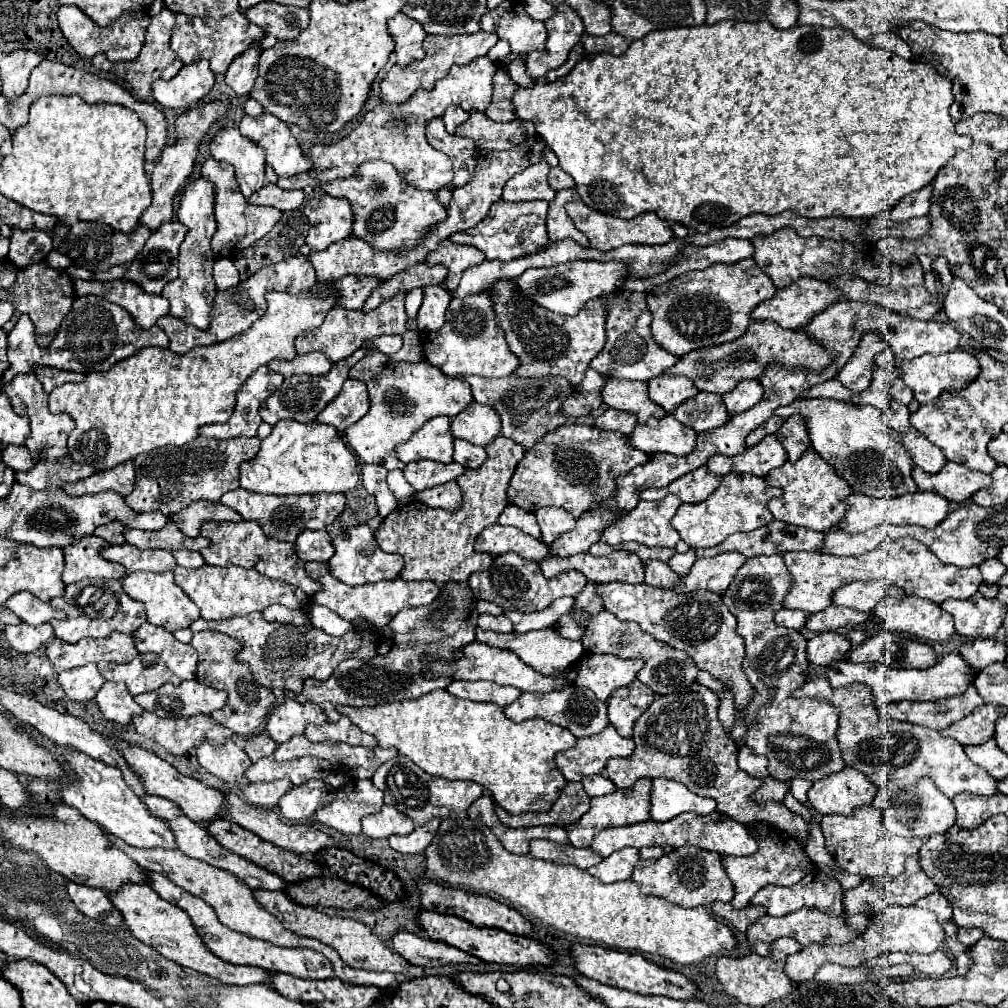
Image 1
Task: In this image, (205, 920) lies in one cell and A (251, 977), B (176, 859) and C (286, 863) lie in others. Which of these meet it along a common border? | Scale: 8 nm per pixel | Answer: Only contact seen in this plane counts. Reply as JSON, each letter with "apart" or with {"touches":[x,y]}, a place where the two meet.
{"A":{"touches":[199,935]},"B":{"touches":[239,931]},"C":"apart"}

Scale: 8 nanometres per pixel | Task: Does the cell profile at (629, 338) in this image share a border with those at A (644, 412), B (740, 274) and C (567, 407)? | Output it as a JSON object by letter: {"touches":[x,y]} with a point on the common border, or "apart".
{"A":{"touches":[628,379]},"B":{"touches":[651,331]},"C":{"touches":[598,372]}}

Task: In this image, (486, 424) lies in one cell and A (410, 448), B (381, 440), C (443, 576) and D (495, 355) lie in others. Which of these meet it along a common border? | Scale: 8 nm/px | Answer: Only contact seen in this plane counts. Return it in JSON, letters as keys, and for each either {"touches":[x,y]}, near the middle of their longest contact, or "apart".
{"A":{"touches":[450,430]},"B":{"touches":[463,409]},"C":{"touches":[492,441]},"D":"apart"}

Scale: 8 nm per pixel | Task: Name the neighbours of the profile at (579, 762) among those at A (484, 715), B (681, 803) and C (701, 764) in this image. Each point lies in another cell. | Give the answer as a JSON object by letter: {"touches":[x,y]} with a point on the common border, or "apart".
{"A":{"touches":[555,761]},"B":"apart","C":{"touches":[621,757]}}

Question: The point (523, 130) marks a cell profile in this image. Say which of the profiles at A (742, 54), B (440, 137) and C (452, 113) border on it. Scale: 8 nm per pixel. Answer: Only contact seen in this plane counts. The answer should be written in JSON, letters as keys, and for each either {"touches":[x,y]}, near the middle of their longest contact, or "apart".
{"A":{"touches":[525,120]},"B":{"touches":[470,139]},"C":{"touches":[462,124]}}

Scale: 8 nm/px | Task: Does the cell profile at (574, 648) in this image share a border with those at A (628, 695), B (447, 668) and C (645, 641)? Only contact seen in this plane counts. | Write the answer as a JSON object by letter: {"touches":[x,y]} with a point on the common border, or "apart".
{"A":"apart","B":{"touches":[522,659]},"C":{"touches":[583,646]}}

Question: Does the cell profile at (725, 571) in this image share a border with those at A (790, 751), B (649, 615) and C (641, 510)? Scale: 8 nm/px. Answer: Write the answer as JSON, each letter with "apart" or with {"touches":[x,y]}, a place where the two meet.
{"A":{"touches":[735,575]},"B":{"touches":[696,590]},"C":"apart"}

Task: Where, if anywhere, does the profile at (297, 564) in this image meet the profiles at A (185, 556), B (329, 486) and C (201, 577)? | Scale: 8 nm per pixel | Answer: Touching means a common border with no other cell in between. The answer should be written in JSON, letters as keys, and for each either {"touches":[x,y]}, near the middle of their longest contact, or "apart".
{"A":{"touches":[202,557]},"B":"apart","C":{"touches":[262,575]}}

